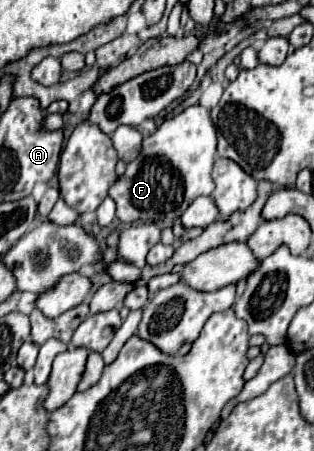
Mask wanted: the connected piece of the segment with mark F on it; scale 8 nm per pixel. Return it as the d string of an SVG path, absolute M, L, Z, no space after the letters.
M191 105L179 115L165 119L157 131L151 137L143 139L143 147L139 151L139 157L127 163L127 169L109 189L109 197L117 203L117 219L121 223L161 223L161 221L173 221L179 219L193 203L193 199L201 195L211 195L213 193L213 179L211 179L211 169L217 157L217 133L213 127L213 121L209 117L209 111L201 105Z

